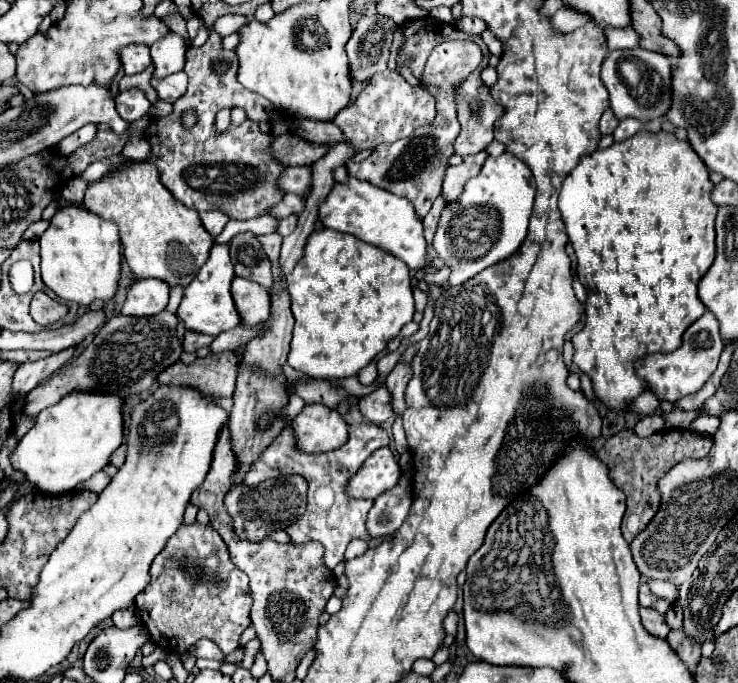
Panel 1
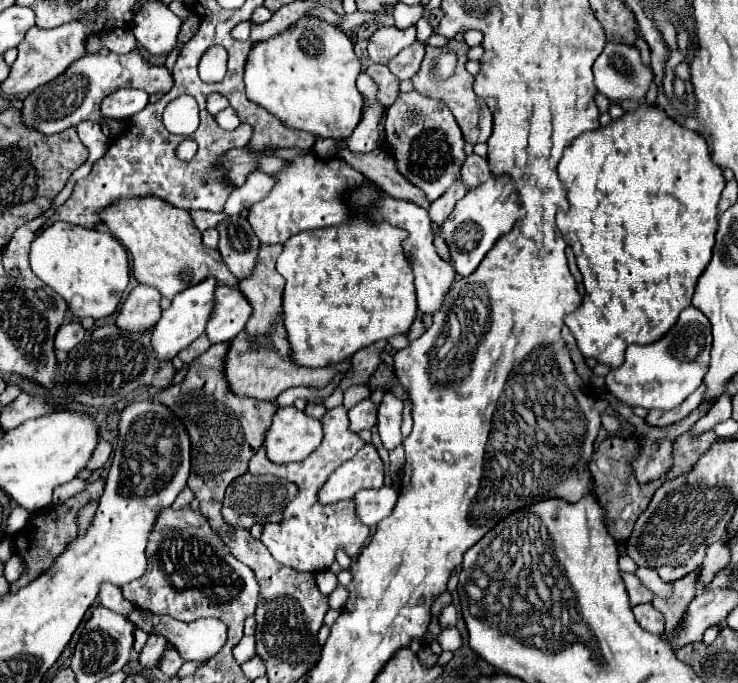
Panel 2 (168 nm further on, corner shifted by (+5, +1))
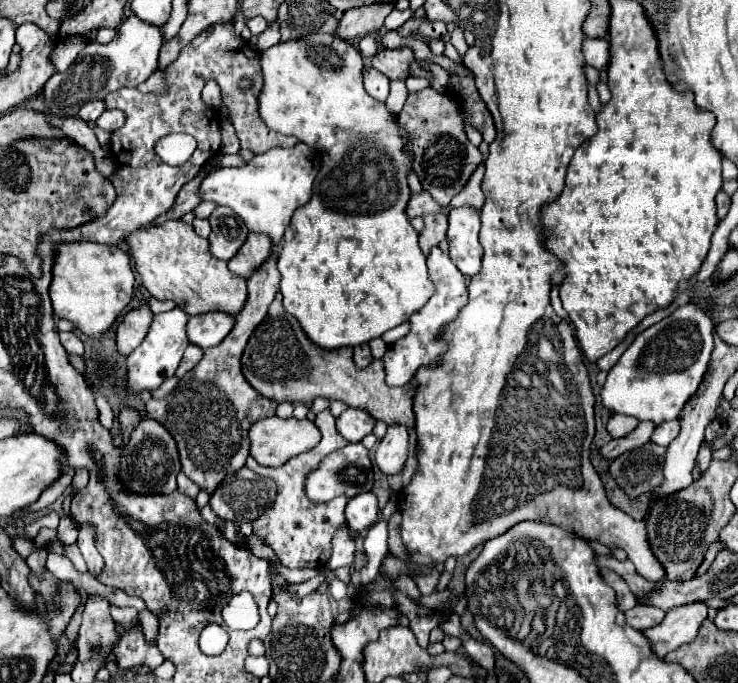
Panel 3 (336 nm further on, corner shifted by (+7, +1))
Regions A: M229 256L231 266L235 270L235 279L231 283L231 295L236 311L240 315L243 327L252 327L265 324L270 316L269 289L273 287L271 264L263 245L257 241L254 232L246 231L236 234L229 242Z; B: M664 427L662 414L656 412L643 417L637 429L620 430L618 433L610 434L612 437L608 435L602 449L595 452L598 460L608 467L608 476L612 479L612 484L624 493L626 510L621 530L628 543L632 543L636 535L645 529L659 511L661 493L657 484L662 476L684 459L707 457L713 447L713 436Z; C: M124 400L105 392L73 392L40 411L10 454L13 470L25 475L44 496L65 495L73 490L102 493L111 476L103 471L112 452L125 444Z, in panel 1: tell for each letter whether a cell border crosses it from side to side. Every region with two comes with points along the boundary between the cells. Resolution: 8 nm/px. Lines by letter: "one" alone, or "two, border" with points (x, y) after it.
A: two, border (235, 277), (248, 278), (268, 290)
B: two, border (664, 428), (656, 432), (654, 431), (643, 438), (636, 432), (636, 429)
C: two, border (102, 470), (98, 470), (83, 480), (75, 489)

